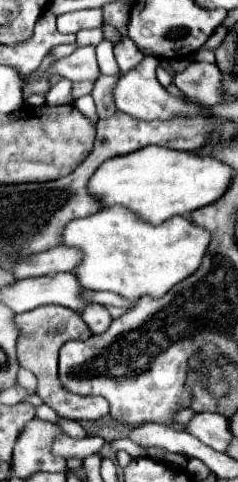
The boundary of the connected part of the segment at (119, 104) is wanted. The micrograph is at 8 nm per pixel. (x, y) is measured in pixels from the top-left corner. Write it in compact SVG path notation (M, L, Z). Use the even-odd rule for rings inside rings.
M144 57L140 65L136 65L134 69L130 69L128 73L124 73L116 81L116 85L112 89L112 97L114 97L116 109L122 111L122 113L132 115L136 119L144 119L144 121L170 119L174 115L190 115L190 117L200 115L200 107L198 105L188 105L182 99L176 99L176 97L172 97L172 95L166 93L166 89L156 79L156 67L158 67L158 59Z

